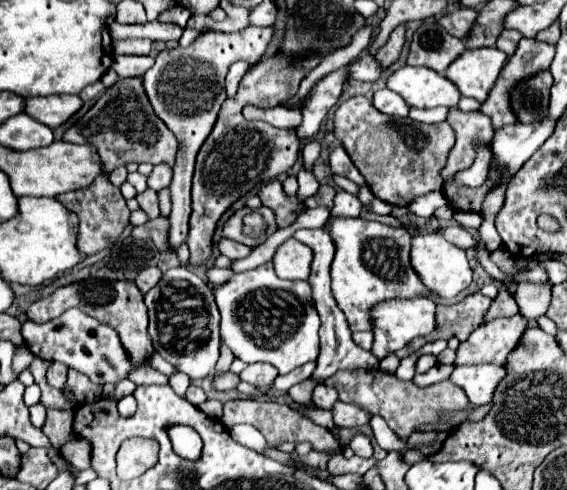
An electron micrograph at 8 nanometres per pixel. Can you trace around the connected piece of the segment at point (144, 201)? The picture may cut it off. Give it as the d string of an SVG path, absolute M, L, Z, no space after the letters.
M146 189L144 193L136 195L138 203L140 203L140 209L150 217L150 219L156 219L160 215L160 207L158 207L158 195L154 189Z

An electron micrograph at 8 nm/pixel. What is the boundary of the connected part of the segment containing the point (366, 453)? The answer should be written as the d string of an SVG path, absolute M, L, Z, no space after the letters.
M356 435L350 441L350 448L354 451L354 455L360 455L360 457L372 457L372 453L374 453L370 441L364 435Z

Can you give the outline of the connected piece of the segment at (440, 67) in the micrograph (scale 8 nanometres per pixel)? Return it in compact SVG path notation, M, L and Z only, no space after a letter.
M432 21L432 25L424 23L416 29L416 35L410 45L408 65L422 65L438 73L444 73L448 65L464 51L466 45L462 39L456 39L436 21Z

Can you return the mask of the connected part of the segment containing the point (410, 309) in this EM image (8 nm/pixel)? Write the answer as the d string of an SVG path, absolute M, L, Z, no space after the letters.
M394 299L380 303L372 309L372 321L374 321L374 347L372 353L378 359L384 359L388 353L394 353L408 345L412 339L426 337L436 329L436 303L430 299Z

